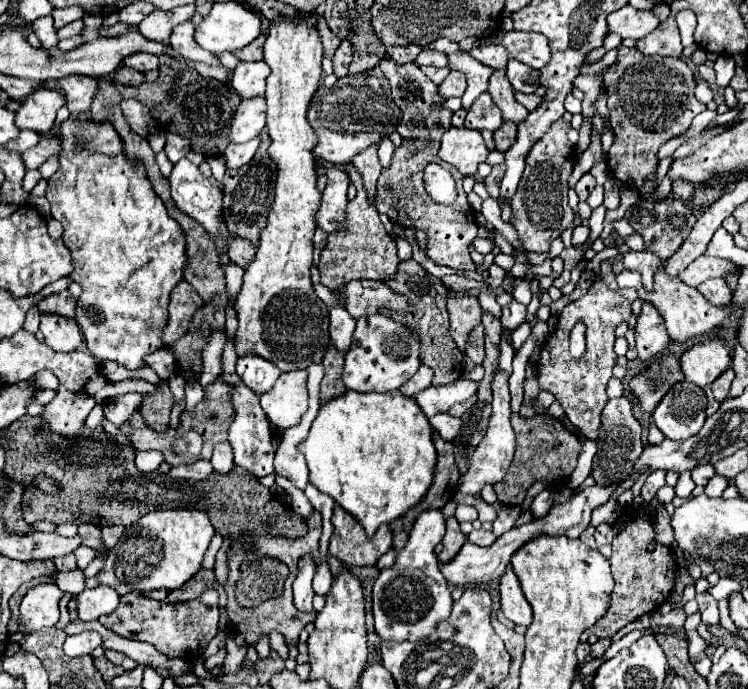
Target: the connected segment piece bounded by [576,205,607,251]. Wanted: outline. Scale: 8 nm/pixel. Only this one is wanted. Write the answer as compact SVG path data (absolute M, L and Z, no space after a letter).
M604 205L599 206L598 208L592 211L591 217L589 219L589 227L590 227L590 235L588 237L588 241L586 243L582 243L582 245L578 245L576 249L588 249L595 240L599 238L603 230L603 222L607 212L607 208Z

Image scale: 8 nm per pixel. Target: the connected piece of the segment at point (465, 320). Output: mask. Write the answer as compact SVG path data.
M462 291L448 293L448 313L450 313L450 333L458 349L464 353L470 331L482 323L482 307L476 297L468 297Z

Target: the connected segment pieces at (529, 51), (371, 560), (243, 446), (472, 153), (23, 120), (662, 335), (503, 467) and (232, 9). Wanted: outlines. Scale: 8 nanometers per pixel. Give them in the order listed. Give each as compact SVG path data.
M504 31L502 45L510 53L510 57L534 67L542 69L550 61L548 39L542 33L522 33L522 31Z
M338 505L334 507L332 525L334 535L330 539L330 555L344 561L348 567L376 565L376 561L392 547L388 525L379 527L373 538L368 539L362 525Z
M244 383L234 385L232 391L232 403L234 403L234 411L236 411L236 419L230 425L230 435L228 441L234 449L234 463L244 467L246 471L254 474L256 477L274 473L274 447L272 447L272 433L270 433L270 425L268 419L260 407L260 399L254 391L250 391Z
M450 127L442 135L438 157L454 165L462 175L474 175L476 167L488 157L488 149L480 131L466 127Z
M36 89L22 101L22 107L16 113L16 123L20 129L32 129L48 133L56 121L56 111L66 105L60 91Z
M644 302L636 325L636 349L638 359L648 361L664 355L670 349L670 337L662 321L660 311L652 303Z
M494 397L492 401L492 417L486 429L486 435L482 437L480 445L474 449L474 455L470 459L468 471L460 477L458 481L458 491L464 495L480 495L480 491L484 489L484 485L494 485L498 481L504 479L512 455L514 455L514 447L516 447L516 437L514 431L510 427L510 397Z
M238 1L214 3L212 11L196 27L196 41L212 53L238 51L252 43L262 31L260 13Z

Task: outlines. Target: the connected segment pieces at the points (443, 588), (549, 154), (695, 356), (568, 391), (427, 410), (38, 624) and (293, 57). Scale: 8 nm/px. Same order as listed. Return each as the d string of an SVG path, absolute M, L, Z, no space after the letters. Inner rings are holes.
M440 509L424 511L412 531L406 547L396 555L396 561L390 569L382 569L374 581L374 621L376 633L386 641L404 641L404 639L422 639L434 633L434 627L446 619L452 611L452 597L446 579L442 579L440 565L436 559L434 547L444 537L444 521Z
M558 119L558 123L554 123L550 131L532 147L526 159L526 169L520 179L518 191L510 201L510 223L518 231L524 247L534 253L548 253L550 243L556 237L560 237L564 229L574 227L574 213L568 205L568 177L574 167L574 145L566 137L568 129L570 123Z
M724 341L698 343L684 351L680 357L684 379L696 383L698 387L714 383L730 365L732 355Z
M600 279L600 281L594 281L594 283L592 283L592 287L590 287L590 289L588 289L588 293L586 293L586 295L584 295L584 297L580 297L580 299L576 299L576 301L572 301L572 303L568 303L568 305L566 305L566 307L564 307L564 309L562 309L562 313L560 313L560 317L558 317L558 327L556 327L556 335L554 335L554 343L546 343L546 345L544 345L544 348L541 351L540 359L537 364L538 381L540 381L540 387L542 387L542 389L546 389L546 391L550 391L550 393L552 393L552 395L554 395L554 397L556 397L556 401L558 401L558 403L560 403L560 405L562 405L562 407L564 407L564 411L566 411L566 417L568 417L568 419L570 419L570 421L572 421L572 425L574 425L574 427L578 427L578 429L580 429L580 431L582 431L582 433L584 433L584 435L586 435L586 437L588 437L588 439L596 439L596 437L598 437L598 427L600 427L600 411L602 411L602 409L604 409L604 405L606 405L606 401L608 401L608 395L606 395L606 383L608 383L608 379L610 379L610 377L612 377L612 367L614 367L614 365L616 365L616 353L614 353L614 339L616 339L616 335L614 335L614 331L616 331L616 327L618 327L618 325L620 325L620 323L624 323L624 321L628 321L628 319L630 319L630 315L632 315L632 309L630 309L630 303L628 303L628 301L626 301L626 299L624 299L624 297L620 297L620 295L618 295L618 293L616 293L616 291L612 291L612 289L610 289L610 287L608 287L608 285L606 285L606 283L604 283L604 279ZM578 319L582 319L582 321L584 321L584 323L586 323L586 329L588 329L588 351L586 351L586 355L584 355L584 357L582 357L582 359L578 359L578 361L574 361L574 359L570 359L570 355L568 355L568 333L570 333L570 325L568 325L568 327L566 327L566 325L564 325L564 323L570 323L570 321L578 321Z
M456 379L454 383L442 385L442 387L434 387L430 385L428 389L420 391L416 395L416 403L422 407L426 417L434 417L438 413L446 413L452 405L466 401L468 397L476 395L478 391L478 381L472 379Z
M44 583L32 587L19 607L20 632L30 634L42 627L52 627L60 617L60 599L64 593L54 583Z
M300 17L300 19L280 19L276 23L272 23L270 31L268 31L268 39L264 43L264 61L268 63L270 67L270 75L266 79L266 103L268 103L268 123L266 123L266 129L268 129L268 135L272 139L270 147L268 147L268 155L270 159L274 159L276 167L278 167L278 175L276 175L276 195L274 195L274 205L272 205L272 211L268 215L268 225L260 231L260 245L258 245L258 253L256 253L256 259L250 263L250 267L246 269L244 273L244 283L242 283L242 289L238 293L238 299L234 303L234 309L238 313L238 321L240 321L240 327L236 331L236 353L238 355L244 355L244 353L256 353L268 361L272 361L280 371L294 371L294 369L306 369L310 363L320 363L326 349L330 347L330 333L328 333L328 327L330 327L330 315L328 315L328 307L318 299L314 287L312 287L312 277L310 277L310 267L312 267L312 253L314 253L314 243L312 243L312 237L314 237L314 231L316 231L316 223L314 223L314 213L320 205L320 191L316 187L316 155L312 151L314 143L318 143L318 137L316 137L316 131L310 129L310 123L306 119L306 109L310 109L310 103L312 103L312 97L314 93L318 91L320 87L320 81L322 81L322 43L320 43L320 37L314 29L316 25L316 19L312 17Z

